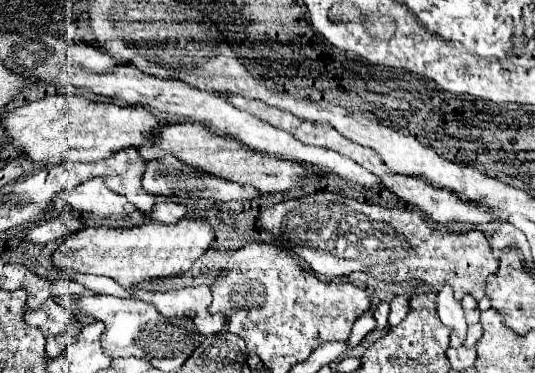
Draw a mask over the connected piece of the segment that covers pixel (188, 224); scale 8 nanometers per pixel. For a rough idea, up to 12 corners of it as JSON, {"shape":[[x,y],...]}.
{"shape":[[205,218],[84,227],[57,268],[125,288],[187,272],[215,240]]}

